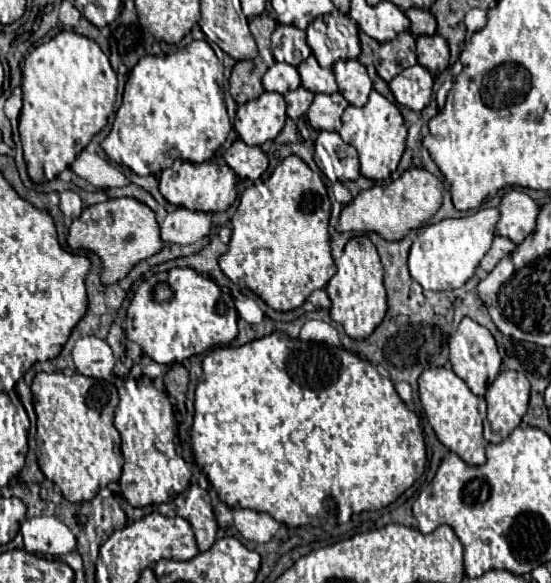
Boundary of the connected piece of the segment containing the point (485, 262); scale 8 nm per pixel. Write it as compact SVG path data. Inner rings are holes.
M496 236L490 250L486 252L486 256L480 260L480 268L484 268L486 272L490 272L504 256L508 256L512 250L516 248L516 244L510 238L504 236Z

